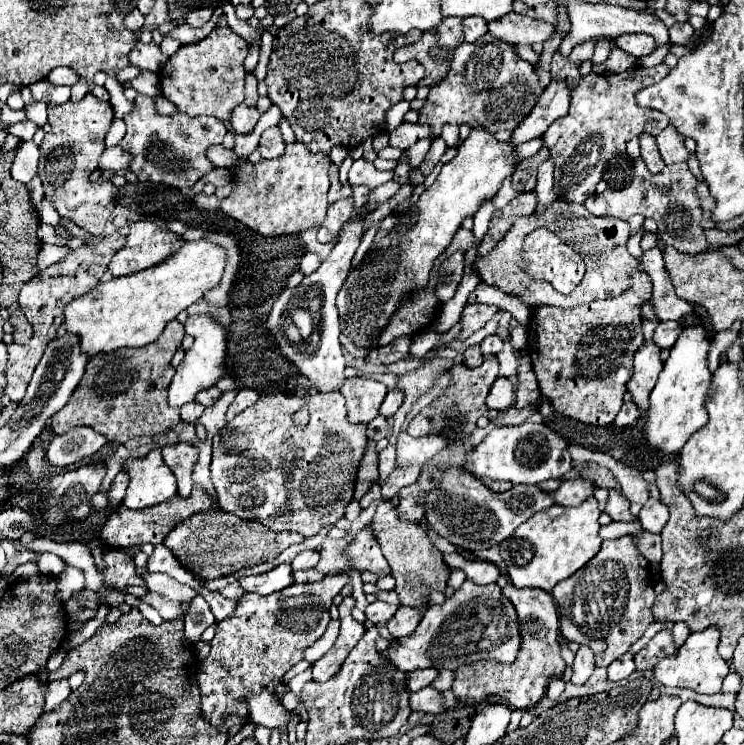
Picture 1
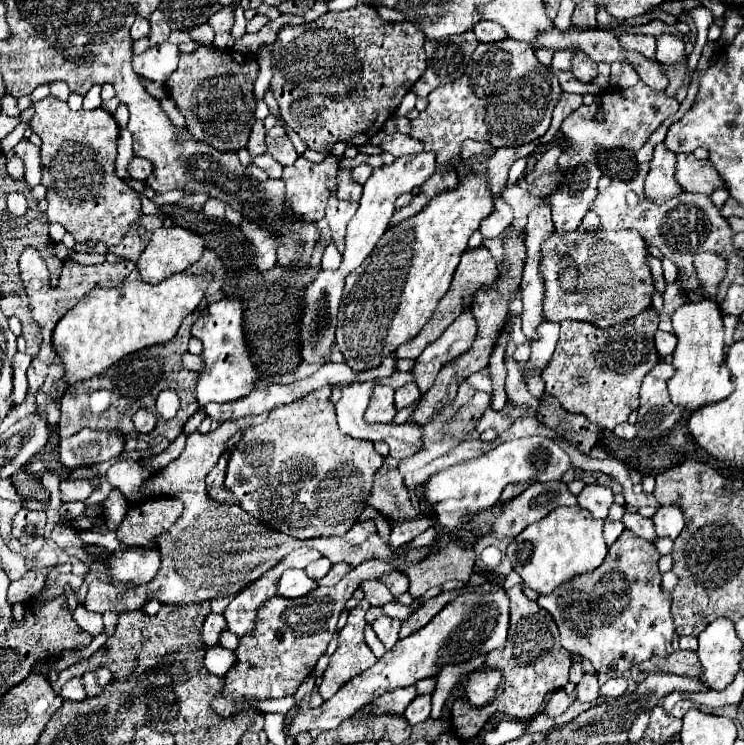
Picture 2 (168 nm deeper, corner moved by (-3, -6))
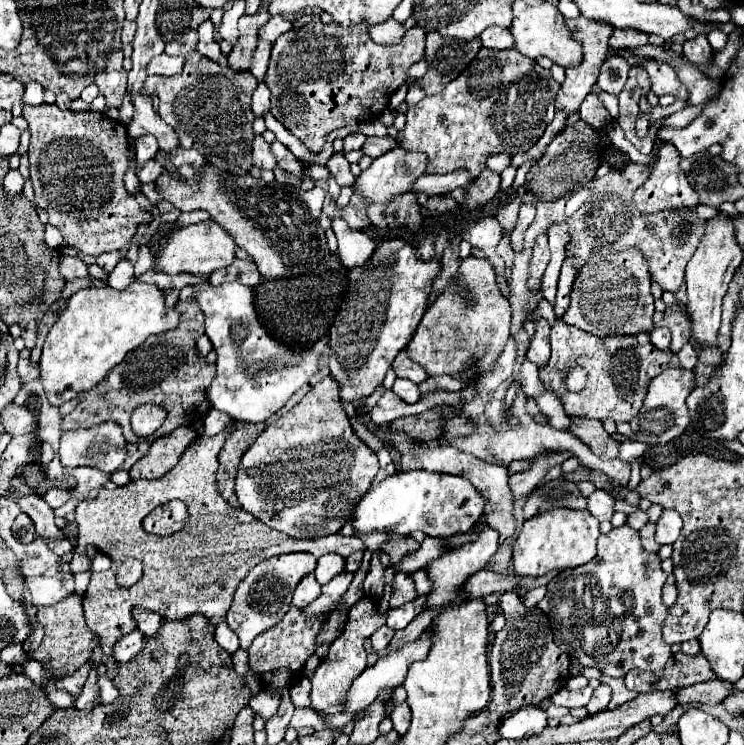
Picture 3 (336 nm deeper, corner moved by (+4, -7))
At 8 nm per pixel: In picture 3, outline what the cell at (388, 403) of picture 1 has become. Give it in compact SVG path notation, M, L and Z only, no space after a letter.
M397 378L397 380L395 380L393 392L395 392L395 394L401 398L401 400L405 400L405 402L409 402L409 404L417 402L417 400L419 400L419 396L421 396L419 386L417 386L415 382L405 380L405 378Z

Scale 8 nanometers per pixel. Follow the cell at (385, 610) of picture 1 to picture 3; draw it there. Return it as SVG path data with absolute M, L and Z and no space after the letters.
M381 626L381 628L371 636L371 646L373 646L373 650L379 652L379 650L387 648L387 644L389 644L391 638L393 638L393 634L395 634L395 630L391 630L389 626Z

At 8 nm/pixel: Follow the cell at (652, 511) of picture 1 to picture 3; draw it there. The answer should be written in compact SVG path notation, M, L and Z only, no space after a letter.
M665 510L661 520L657 522L655 540L659 544L673 544L679 538L679 534L681 534L681 526L683 526L681 516L675 510Z

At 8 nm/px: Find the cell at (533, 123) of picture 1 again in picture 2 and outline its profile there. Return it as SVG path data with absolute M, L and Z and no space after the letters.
M540 139L528 143L528 145L520 145L520 147L502 147L498 149L486 163L474 163L472 167L462 165L458 167L458 175L466 175L470 169L488 169L488 179L490 179L490 189L494 195L502 195L502 191L508 185L508 171L512 167L512 163L520 157L528 157L532 151L536 151L540 145Z

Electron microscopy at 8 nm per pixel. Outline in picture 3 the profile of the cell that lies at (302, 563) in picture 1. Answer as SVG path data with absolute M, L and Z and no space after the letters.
M325 554L317 560L317 568L315 568L315 578L317 582L323 586L327 584L333 576L341 574L345 570L345 556L339 554Z

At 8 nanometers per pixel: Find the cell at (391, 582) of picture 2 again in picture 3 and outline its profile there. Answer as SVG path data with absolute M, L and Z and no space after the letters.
M397 574L395 582L393 582L393 594L391 594L389 606L399 608L399 606L403 606L407 602L413 602L415 598L419 598L419 594L415 592L411 576L409 574Z

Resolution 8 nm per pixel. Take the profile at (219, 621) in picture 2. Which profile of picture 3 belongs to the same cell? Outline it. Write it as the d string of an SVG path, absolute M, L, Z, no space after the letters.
M221 622L217 628L215 628L215 640L229 652L229 654L235 654L239 650L239 638L237 634L227 626L227 622Z

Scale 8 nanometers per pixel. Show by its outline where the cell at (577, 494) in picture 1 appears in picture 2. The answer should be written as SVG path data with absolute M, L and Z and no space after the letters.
M586 485L580 495L576 495L578 505L588 509L594 519L606 519L612 501L612 491L604 485Z

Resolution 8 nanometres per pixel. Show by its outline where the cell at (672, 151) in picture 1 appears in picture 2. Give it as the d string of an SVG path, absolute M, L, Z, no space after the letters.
M678 153L674 177L686 191L692 191L692 193L710 195L714 189L724 187L712 163L708 159L698 161L692 153Z

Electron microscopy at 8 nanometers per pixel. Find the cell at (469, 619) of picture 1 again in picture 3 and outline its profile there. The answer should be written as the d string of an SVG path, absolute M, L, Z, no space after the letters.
M421 634L415 642L409 642L395 650L393 654L379 658L379 662L373 668L367 668L349 688L345 712L359 712L365 710L381 690L385 688L397 688L405 680L407 668L423 660L429 652L429 634Z

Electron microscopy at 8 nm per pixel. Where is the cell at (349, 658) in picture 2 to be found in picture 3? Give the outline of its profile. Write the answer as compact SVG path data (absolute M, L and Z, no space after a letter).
M363 596L359 602L355 602L347 612L347 624L339 638L333 640L329 646L329 654L323 658L321 666L317 668L313 676L313 688L311 688L311 704L315 710L325 714L339 714L341 712L341 698L345 698L345 690L353 684L353 678L361 674L361 670L367 668L367 654L365 654L365 640L371 638L371 634L381 628L387 622L387 612L379 612L379 604Z

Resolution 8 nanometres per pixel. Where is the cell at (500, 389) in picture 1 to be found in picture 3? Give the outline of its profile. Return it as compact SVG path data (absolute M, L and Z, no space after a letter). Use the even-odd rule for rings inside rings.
M469 256L461 262L457 284L443 292L425 312L413 340L407 346L407 354L417 364L421 364L429 376L459 376L469 358L477 358L477 370L481 370L481 374L487 374L495 366L495 360L499 358L505 342L509 340L509 326L511 306L507 298L499 292L491 264L487 260ZM457 286L467 286L475 302L467 302L467 298L461 294L461 290L457 290Z

